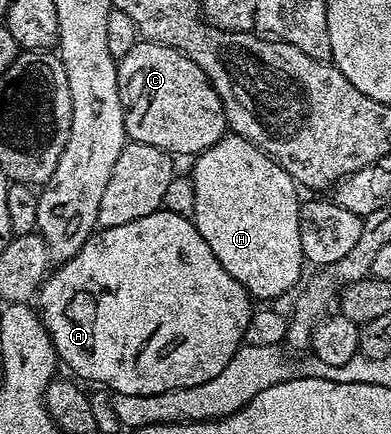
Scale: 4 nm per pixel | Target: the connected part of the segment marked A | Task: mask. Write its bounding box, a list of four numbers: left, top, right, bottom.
[35,209,255,396]

